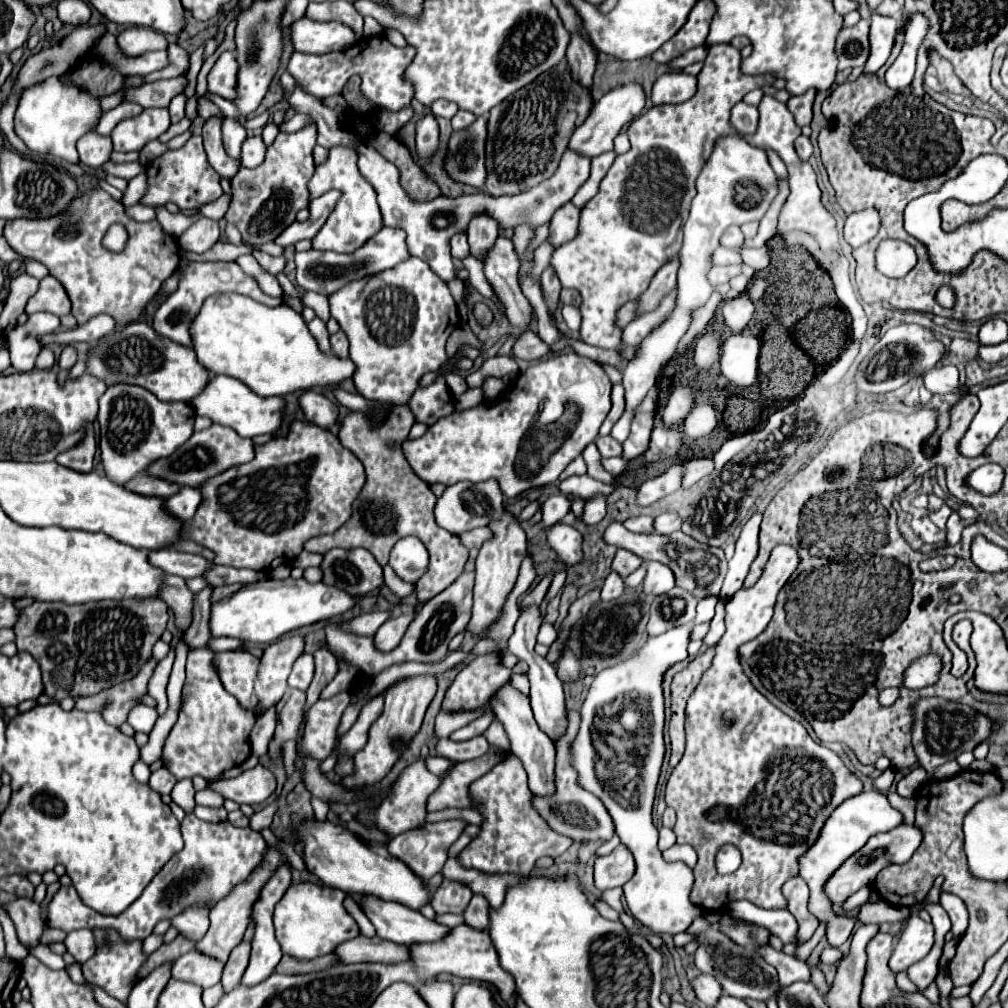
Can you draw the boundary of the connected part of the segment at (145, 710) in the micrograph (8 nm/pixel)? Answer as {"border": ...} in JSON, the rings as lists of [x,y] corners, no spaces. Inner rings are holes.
{"border":[[[138,705],[136,709],[132,709],[132,715],[128,717],[128,723],[136,729],[136,731],[142,731],[142,733],[150,733],[154,723],[158,719],[158,713],[156,709],[150,709],[146,705]]]}

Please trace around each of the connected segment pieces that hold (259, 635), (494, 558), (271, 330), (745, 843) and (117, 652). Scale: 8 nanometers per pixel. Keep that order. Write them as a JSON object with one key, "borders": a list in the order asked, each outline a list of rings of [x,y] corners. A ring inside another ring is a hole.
{"borders":[[[[264,579],[242,587],[210,607],[210,637],[236,637],[248,643],[272,643],[280,635],[322,619],[338,617],[352,609],[356,599],[342,589],[324,583],[308,583],[304,579]]],[[[504,513],[502,519],[492,521],[492,525],[488,525],[494,531],[494,539],[486,541],[480,549],[480,555],[476,559],[476,585],[474,585],[474,605],[472,605],[472,617],[470,623],[466,625],[466,631],[476,637],[482,639],[488,635],[490,627],[496,623],[496,619],[502,613],[502,607],[508,599],[508,595],[514,589],[514,583],[518,579],[518,569],[520,563],[526,555],[526,533],[520,527],[520,523],[516,521],[516,517],[512,513]]],[[[236,293],[208,297],[190,325],[190,337],[202,367],[214,375],[224,373],[236,377],[260,397],[286,395],[316,385],[338,385],[342,379],[350,379],[356,369],[350,359],[340,359],[332,353],[324,355],[304,319],[292,307],[266,307]]],[[[776,547],[770,553],[764,573],[756,585],[734,593],[734,597],[726,603],[726,633],[716,643],[712,665],[704,671],[698,687],[688,699],[686,751],[668,779],[666,805],[676,809],[676,825],[672,829],[678,837],[676,843],[688,843],[698,853],[690,901],[706,911],[720,911],[736,899],[748,899],[764,909],[784,909],[780,885],[788,877],[798,875],[796,857],[800,857],[800,853],[804,853],[804,849],[816,841],[820,825],[826,821],[832,809],[836,809],[836,805],[840,805],[840,801],[846,797],[854,797],[862,791],[860,779],[846,769],[834,751],[818,745],[798,721],[776,709],[762,693],[754,689],[754,685],[742,673],[738,661],[736,649],[766,629],[774,613],[776,595],[794,573],[796,565],[796,549]],[[724,843],[734,843],[742,853],[742,865],[730,875],[718,875],[714,867],[714,853]]],[[[160,597],[148,599],[120,599],[120,601],[90,601],[84,605],[68,605],[68,603],[42,603],[34,601],[32,605],[20,609],[18,621],[12,627],[16,633],[18,651],[28,651],[42,671],[44,695],[52,701],[62,701],[66,697],[82,697],[94,695],[108,685],[116,685],[126,681],[128,677],[140,671],[140,665],[148,661],[152,655],[154,643],[160,639],[168,623],[168,607]]]]}

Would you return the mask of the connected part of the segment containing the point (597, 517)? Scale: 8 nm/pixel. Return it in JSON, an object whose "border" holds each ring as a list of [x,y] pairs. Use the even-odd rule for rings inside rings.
{"border":[[[594,497],[590,501],[586,501],[584,505],[584,517],[582,521],[588,525],[596,525],[604,519],[606,515],[606,497]]]}

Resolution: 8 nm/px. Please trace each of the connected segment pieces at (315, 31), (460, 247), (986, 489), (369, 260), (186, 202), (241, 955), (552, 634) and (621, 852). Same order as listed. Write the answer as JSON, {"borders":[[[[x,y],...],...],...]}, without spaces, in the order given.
{"borders":[[[[302,17],[290,25],[290,41],[294,51],[302,53],[330,53],[330,51],[342,51],[356,43],[356,35],[350,27],[338,23],[338,21],[314,21],[308,17]]],[[[458,233],[458,237],[452,237],[452,257],[456,259],[466,259],[470,255],[470,249],[468,249],[468,241],[466,241],[466,235],[464,233]]],[[[988,463],[988,465],[982,465],[982,467],[974,469],[974,471],[964,479],[964,483],[966,483],[968,487],[972,487],[974,491],[982,493],[982,495],[994,495],[994,493],[1000,491],[1002,479],[1004,479],[1004,471],[1000,469],[1000,465]]],[[[382,227],[382,231],[372,237],[362,249],[358,249],[352,255],[332,253],[332,251],[298,251],[296,253],[296,283],[304,291],[316,291],[322,295],[334,293],[336,289],[344,287],[348,281],[356,277],[366,277],[384,269],[390,269],[410,257],[408,245],[406,245],[406,233],[398,227]]],[[[192,135],[180,149],[168,149],[160,157],[156,157],[148,167],[148,193],[142,199],[144,205],[158,207],[166,203],[176,203],[182,209],[196,209],[196,205],[204,205],[210,201],[216,201],[222,195],[220,177],[206,161],[206,153],[202,147],[202,137]]],[[[240,943],[230,953],[230,959],[224,965],[224,973],[222,973],[222,981],[220,981],[226,993],[232,991],[240,983],[240,979],[244,975],[244,969],[248,965],[248,949],[250,949],[250,943]]],[[[542,623],[537,635],[537,643],[550,647],[556,639],[556,631],[554,631],[554,625],[548,625],[548,623]]],[[[618,845],[610,855],[594,861],[594,881],[600,891],[622,887],[634,875],[634,857],[628,847]]]]}

